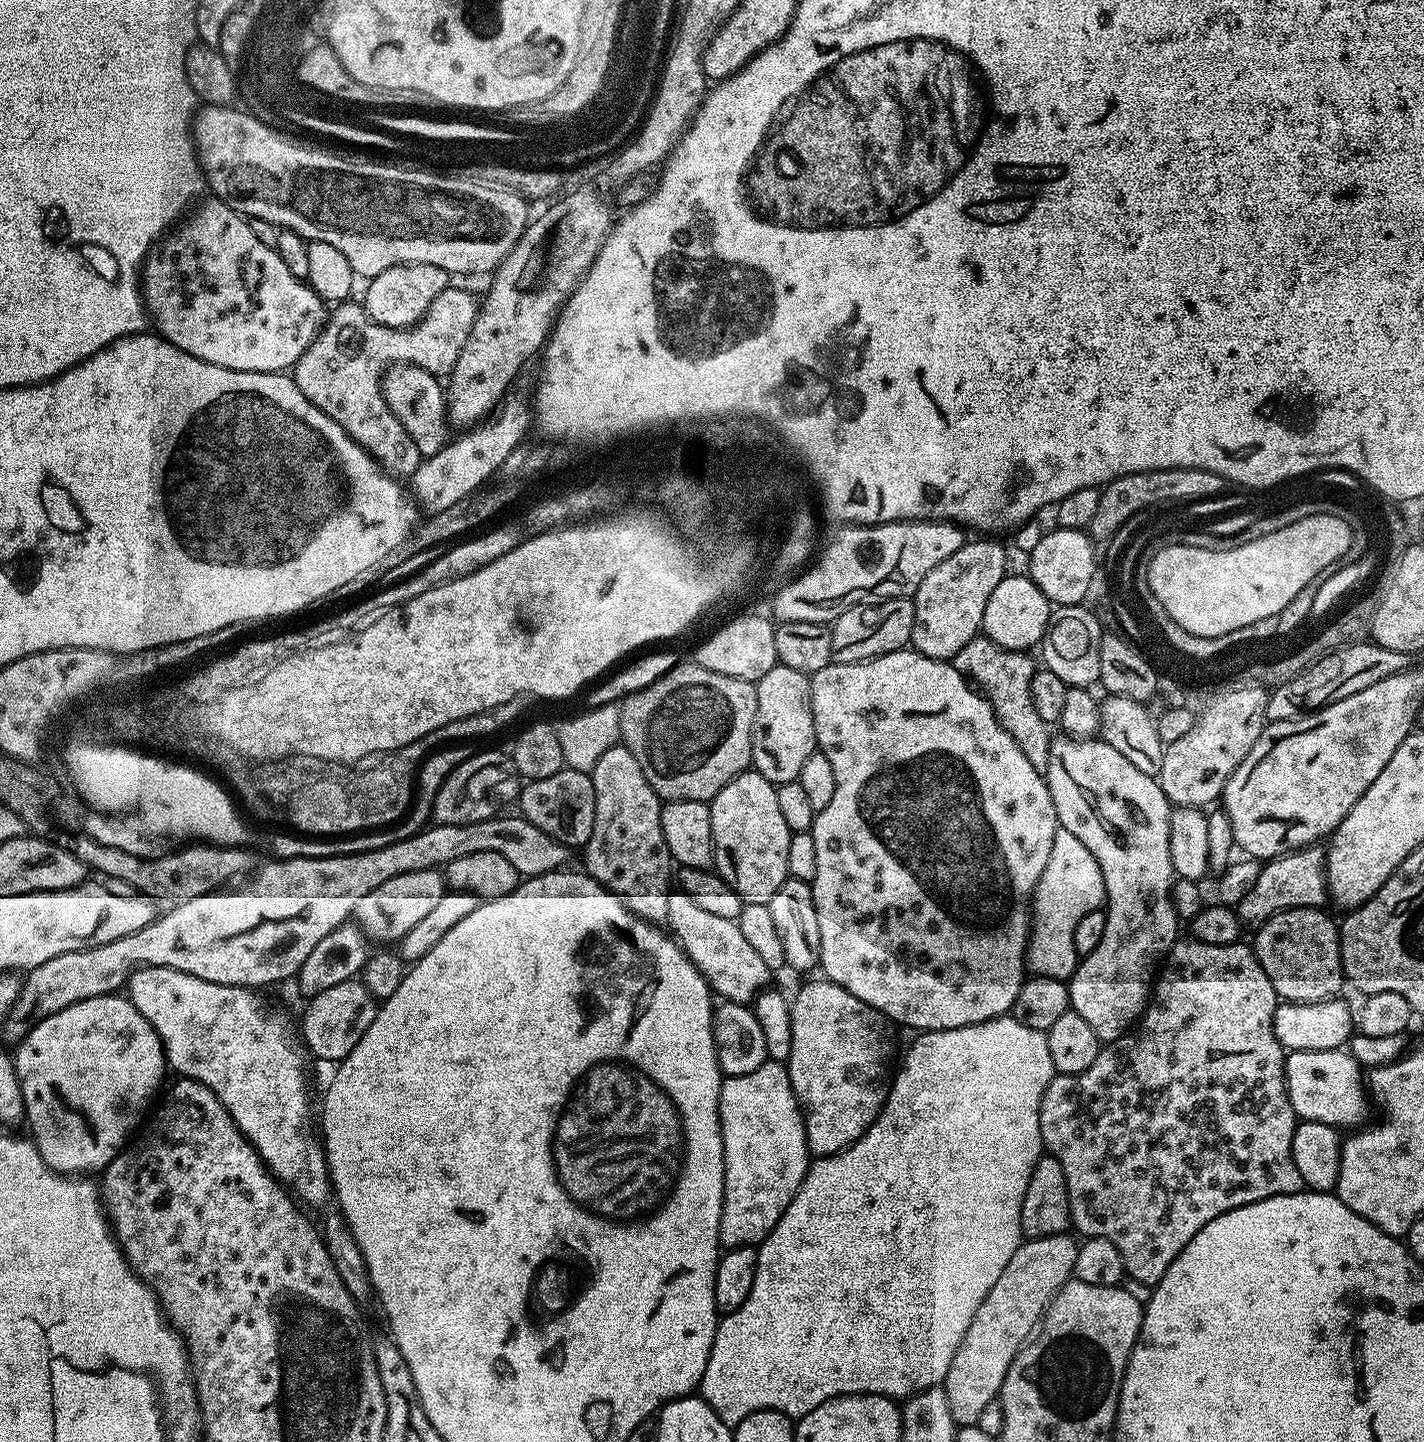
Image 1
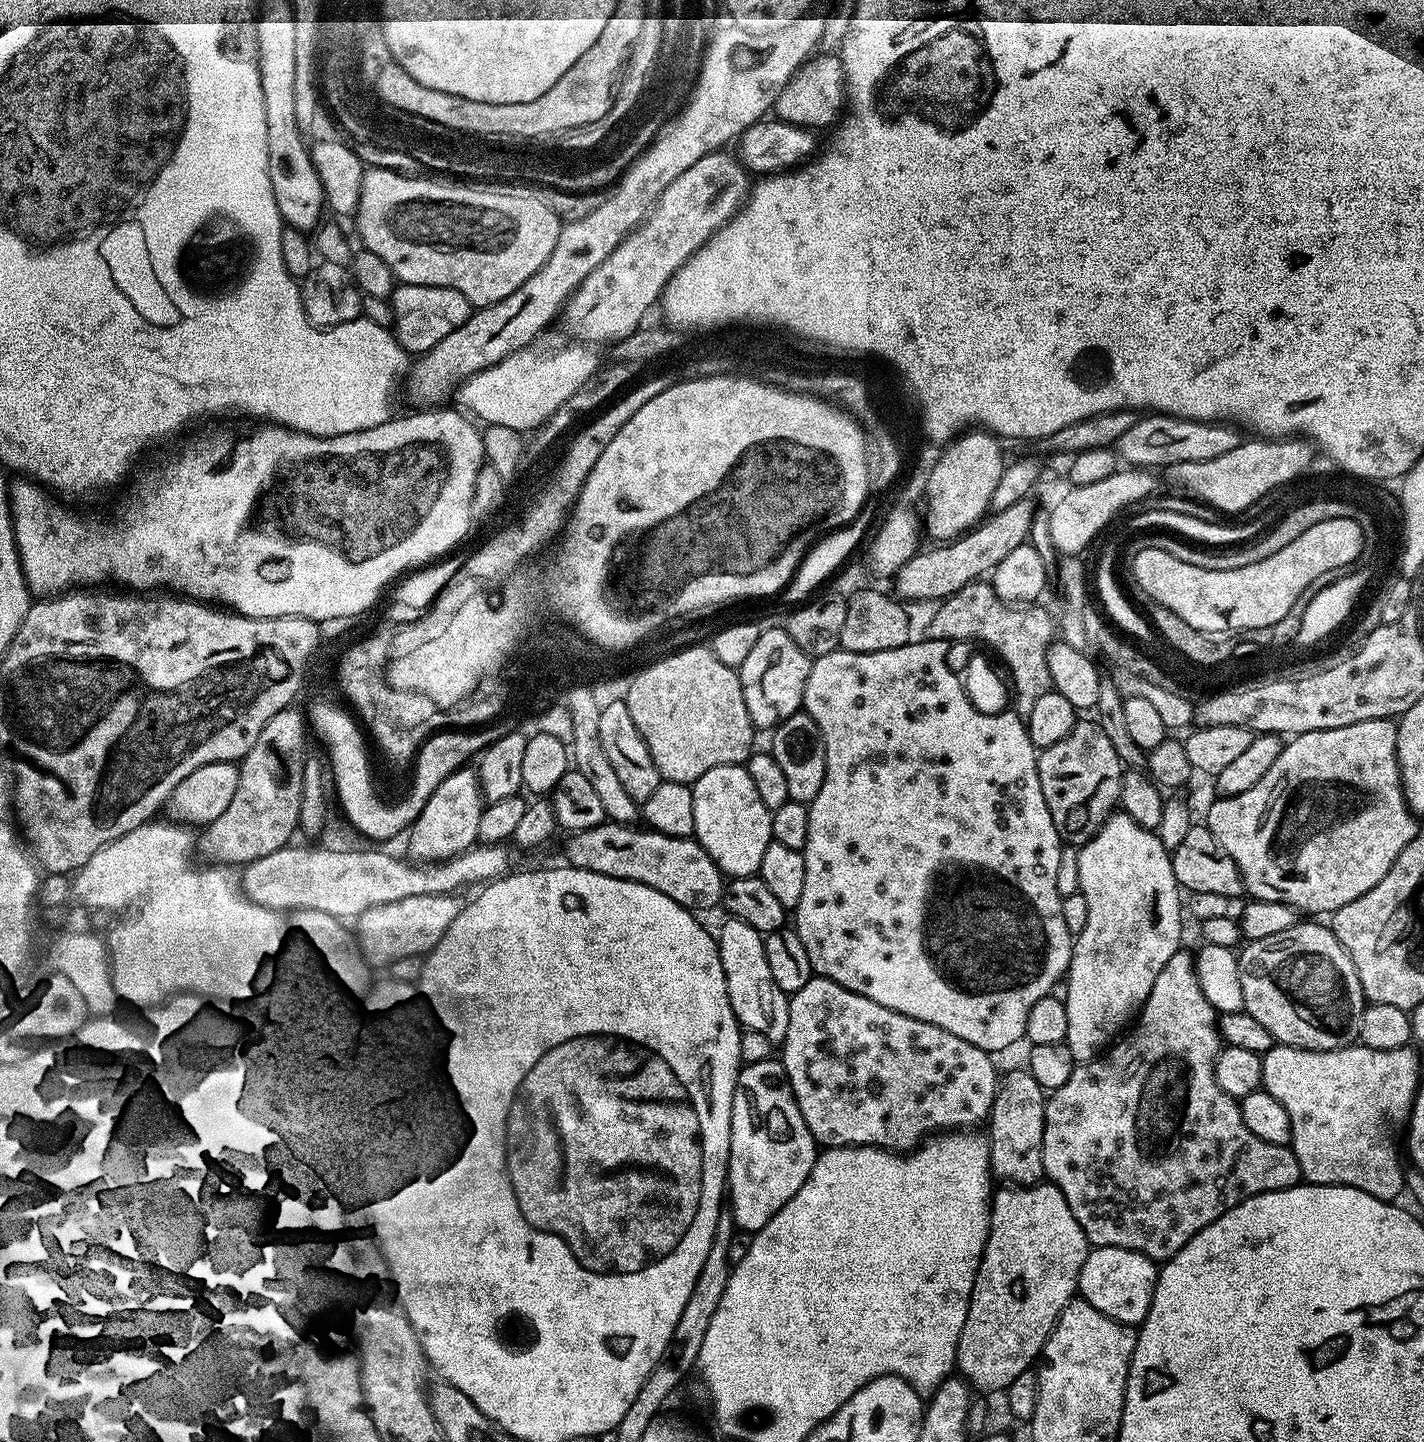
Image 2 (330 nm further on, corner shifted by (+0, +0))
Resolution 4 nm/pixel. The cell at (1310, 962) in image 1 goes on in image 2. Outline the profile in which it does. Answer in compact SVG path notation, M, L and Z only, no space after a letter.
M1297 922L1294 926L1290 926L1290 930L1282 930L1282 934L1270 934L1270 938L1258 938L1257 940L1247 941L1239 949L1239 952L1240 996L1244 999L1244 1002L1242 1001L1243 1011L1249 1012L1254 1018L1254 1022L1260 1023L1261 1026L1266 1026L1266 1030L1270 1030L1272 1039L1276 1044L1285 1044L1291 1048L1305 1048L1311 1052L1329 1052L1330 1050L1338 1050L1339 1048L1353 1047L1359 1041L1362 1014L1366 1007L1362 982L1354 970L1354 962L1350 958L1350 954L1342 946L1342 942L1338 942L1338 938L1333 934L1331 927L1327 923L1304 924L1304 922Z

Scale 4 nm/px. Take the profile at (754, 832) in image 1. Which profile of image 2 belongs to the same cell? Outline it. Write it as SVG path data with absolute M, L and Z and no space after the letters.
M723 764L706 770L702 778L691 785L696 819L695 839L710 854L725 877L755 876L762 866L766 846L772 839L772 812L762 802L754 778L750 778L744 764Z

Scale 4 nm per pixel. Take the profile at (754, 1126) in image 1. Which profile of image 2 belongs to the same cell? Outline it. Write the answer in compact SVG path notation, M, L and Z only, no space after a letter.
M773 1058L744 1064L734 1090L726 1181L735 1227L749 1234L762 1230L810 1178L817 1155L818 1145L798 1110L783 1063Z

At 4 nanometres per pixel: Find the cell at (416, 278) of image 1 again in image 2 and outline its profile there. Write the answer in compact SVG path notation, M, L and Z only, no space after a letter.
M400 284L393 291L390 303L395 316L394 335L410 354L423 354L438 346L442 338L465 324L474 311L461 292L442 286Z

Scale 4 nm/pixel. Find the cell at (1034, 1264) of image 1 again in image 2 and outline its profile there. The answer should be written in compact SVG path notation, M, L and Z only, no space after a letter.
M1041 1182L1031 1186L1004 1186L1001 1192L999 1189L995 1193L988 1244L980 1259L968 1317L956 1351L959 1375L977 1393L1003 1393L1018 1374L1029 1371L1037 1363L1048 1336L1060 1322L1064 1308L1077 1295L1080 1271L1089 1251L1090 1245L1082 1226L1078 1226L1062 1190L1058 1190L1055 1184Z

